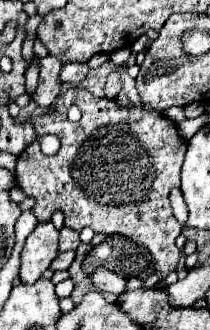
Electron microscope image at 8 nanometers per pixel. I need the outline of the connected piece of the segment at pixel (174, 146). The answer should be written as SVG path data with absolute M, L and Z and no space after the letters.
M70 88L66 94L58 96L52 112L46 112L42 116L34 114L30 122L34 124L38 138L44 134L56 134L62 144L54 156L46 156L42 154L38 140L34 140L18 156L16 162L16 182L26 196L32 196L36 200L32 212L36 214L38 222L46 222L56 210L62 210L64 226L70 226L72 230L80 232L82 228L92 228L96 234L122 234L146 246L154 256L156 274L160 276L158 286L162 286L166 274L176 268L176 262L180 258L180 250L176 248L174 240L178 238L182 224L172 214L168 194L172 188L180 186L180 168L188 146L186 140L178 136L176 124L142 104L120 108L114 100L96 98L82 88Z

